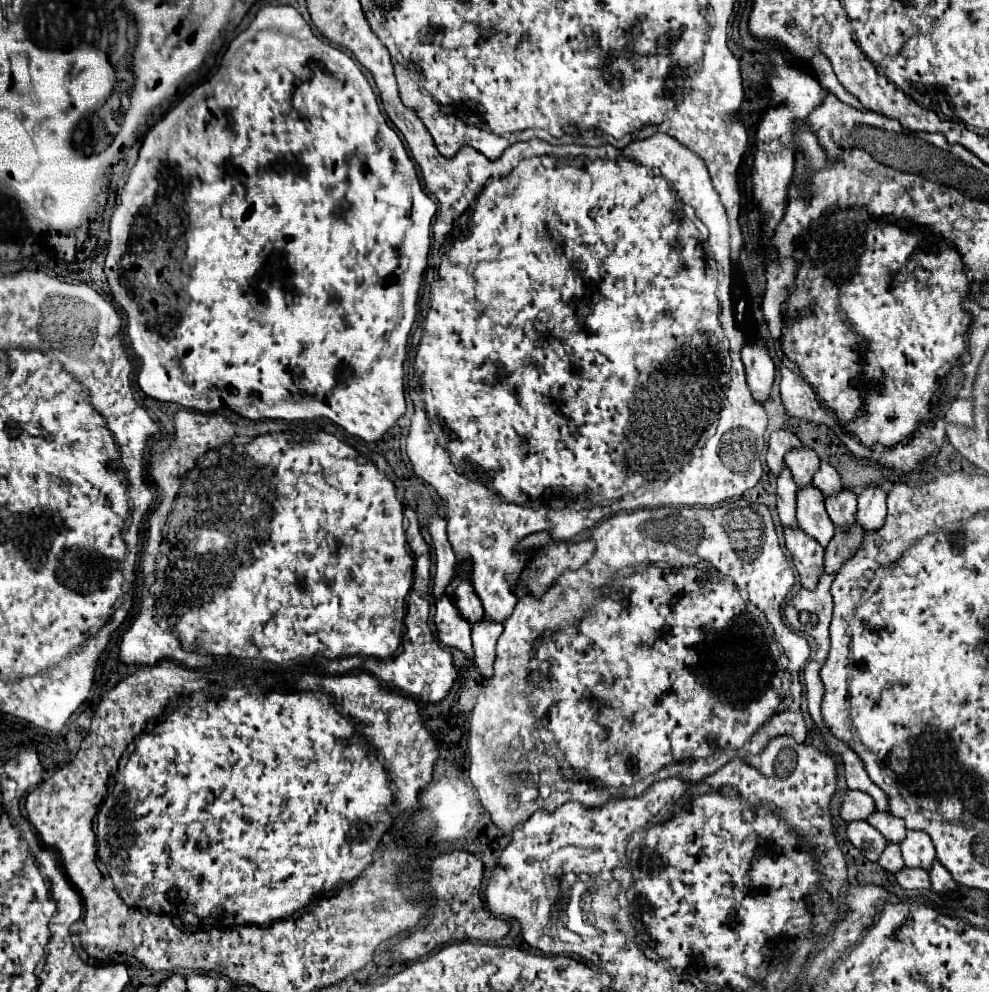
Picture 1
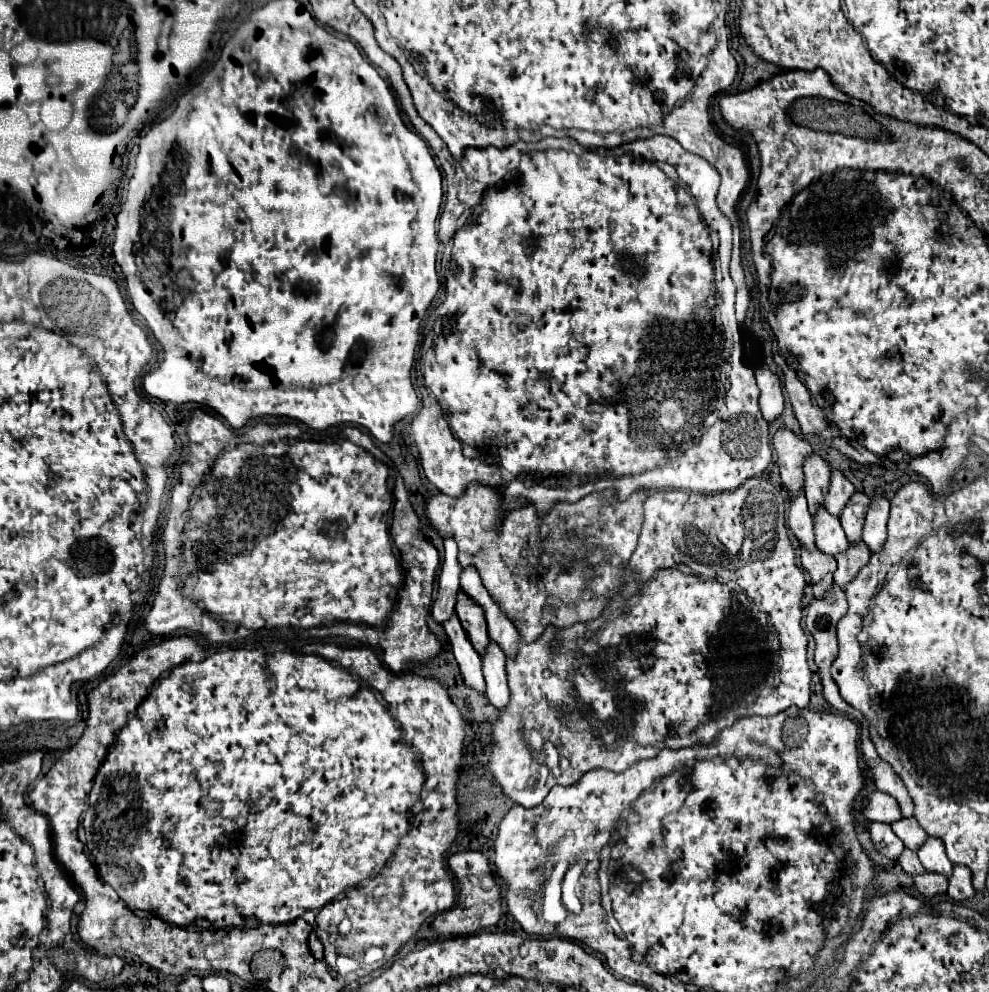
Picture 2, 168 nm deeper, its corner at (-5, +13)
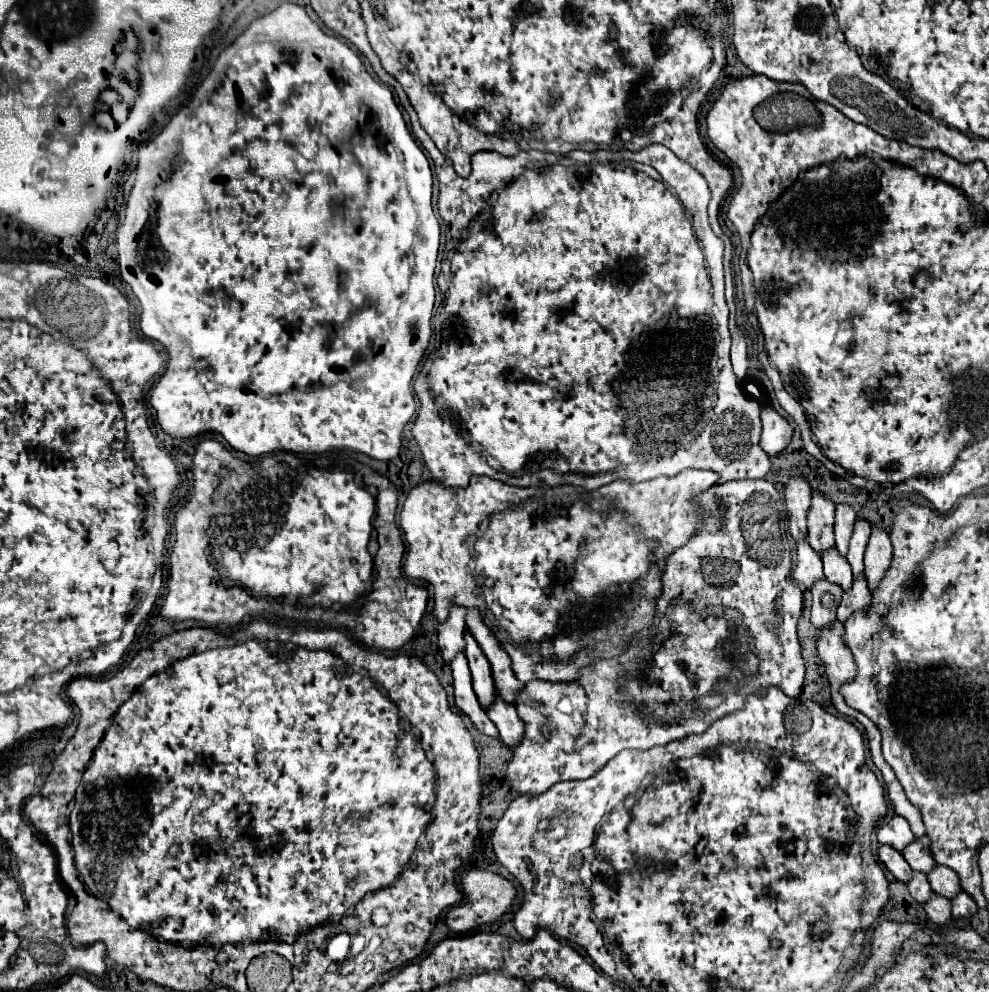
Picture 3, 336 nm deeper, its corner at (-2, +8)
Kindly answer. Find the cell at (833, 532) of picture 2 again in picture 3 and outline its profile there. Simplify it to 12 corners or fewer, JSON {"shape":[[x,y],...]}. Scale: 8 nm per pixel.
{"shape":[[836,549],[822,557],[824,575],[842,589],[852,589],[850,565]]}

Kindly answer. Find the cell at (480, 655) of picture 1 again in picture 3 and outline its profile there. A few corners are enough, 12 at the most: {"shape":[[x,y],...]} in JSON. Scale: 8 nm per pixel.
{"shape":[[500,697],[488,717],[506,747],[514,749],[524,737],[524,721]]}

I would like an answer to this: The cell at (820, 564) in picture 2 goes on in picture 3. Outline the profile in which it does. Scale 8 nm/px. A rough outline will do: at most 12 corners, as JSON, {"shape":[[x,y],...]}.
{"shape":[[828,581],[812,589],[812,625],[816,629],[836,621],[840,593]]}

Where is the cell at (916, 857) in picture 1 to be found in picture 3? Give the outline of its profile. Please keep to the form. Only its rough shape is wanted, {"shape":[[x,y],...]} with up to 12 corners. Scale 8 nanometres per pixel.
{"shape":[[936,865],[928,873],[934,893],[954,899],[960,893],[952,869]]}

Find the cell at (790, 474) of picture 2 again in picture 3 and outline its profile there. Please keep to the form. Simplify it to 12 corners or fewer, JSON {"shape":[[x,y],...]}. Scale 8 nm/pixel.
{"shape":[[796,473],[786,485],[786,509],[794,541],[808,535],[812,491]]}

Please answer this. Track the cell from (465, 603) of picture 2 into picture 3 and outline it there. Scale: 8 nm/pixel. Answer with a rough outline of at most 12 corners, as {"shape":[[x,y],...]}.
{"shape":[[470,633],[466,659],[478,703],[496,701],[490,665]]}

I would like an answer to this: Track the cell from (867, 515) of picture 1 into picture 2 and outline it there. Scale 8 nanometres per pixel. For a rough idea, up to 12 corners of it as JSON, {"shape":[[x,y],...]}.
{"shape":[[871,498],[863,542],[877,552],[887,538],[889,500]]}

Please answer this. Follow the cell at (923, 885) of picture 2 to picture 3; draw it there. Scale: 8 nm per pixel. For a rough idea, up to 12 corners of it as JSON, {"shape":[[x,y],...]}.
{"shape":[[932,895],[924,905],[928,919],[946,925],[952,919],[950,901]]}

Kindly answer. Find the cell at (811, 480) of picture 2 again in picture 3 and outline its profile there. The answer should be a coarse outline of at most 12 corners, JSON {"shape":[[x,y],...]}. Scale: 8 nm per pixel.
{"shape":[[814,493],[808,543],[822,557],[834,543],[834,505]]}

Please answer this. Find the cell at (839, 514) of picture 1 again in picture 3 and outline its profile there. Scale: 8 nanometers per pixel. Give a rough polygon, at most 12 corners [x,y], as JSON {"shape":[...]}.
{"shape":[[856,521],[850,539],[848,563],[854,579],[864,573],[864,551],[870,523]]}

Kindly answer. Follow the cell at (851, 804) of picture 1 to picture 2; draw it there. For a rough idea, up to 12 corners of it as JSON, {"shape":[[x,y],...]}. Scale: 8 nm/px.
{"shape":[[887,792],[867,794],[867,820],[887,822],[901,818],[895,798]]}

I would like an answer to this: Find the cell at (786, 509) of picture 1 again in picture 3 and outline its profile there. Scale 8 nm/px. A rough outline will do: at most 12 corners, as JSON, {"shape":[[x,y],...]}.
{"shape":[[808,541],[798,543],[798,563],[790,575],[812,589],[824,579],[822,559]]}

